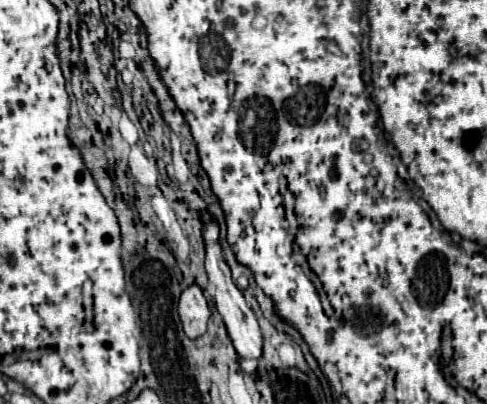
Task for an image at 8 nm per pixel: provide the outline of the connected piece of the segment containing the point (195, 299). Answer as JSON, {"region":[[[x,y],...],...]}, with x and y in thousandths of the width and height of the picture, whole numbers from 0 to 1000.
{"region":[[[402,703],[386,708],[374,723],[370,748],[366,748],[366,777],[370,777],[374,807],[378,807],[378,827],[386,837],[394,837],[394,842],[411,837],[423,822],[431,762],[427,762],[427,748],[423,748],[415,718]]]}

